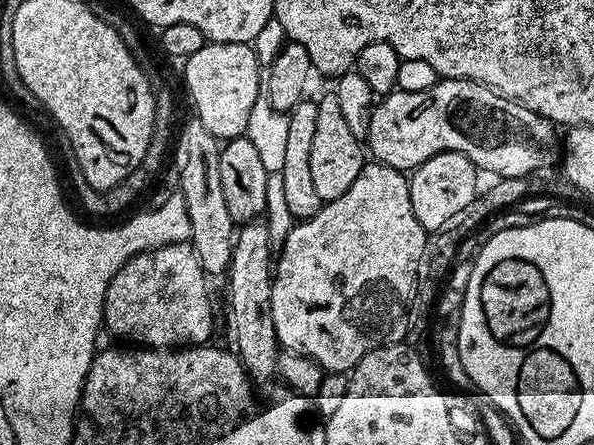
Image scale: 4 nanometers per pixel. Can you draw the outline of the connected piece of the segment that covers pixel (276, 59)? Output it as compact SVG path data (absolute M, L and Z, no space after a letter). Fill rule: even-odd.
M273 19L269 23L265 23L265 27L261 27L261 31L257 31L253 42L260 66L271 65L271 70L268 73L266 70L265 96L260 95L257 103L253 103L253 111L249 115L245 136L251 140L253 147L257 147L257 155L261 155L261 159L268 163L282 162L285 155L285 143L289 140L287 112L294 109L297 102L304 100L306 93L303 92L307 89L307 76L312 76L313 73L309 51L305 51L305 47L301 47L301 43L287 40L288 35L281 27L281 23ZM283 41L287 41L284 49Z

